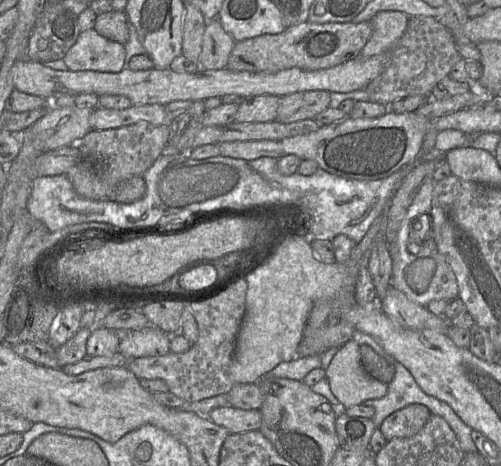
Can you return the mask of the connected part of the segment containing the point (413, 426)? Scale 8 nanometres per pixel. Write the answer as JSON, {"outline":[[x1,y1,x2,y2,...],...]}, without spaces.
{"outline":[[411,404,386,417,380,431,387,441,416,435,427,423,431,413,421,404]]}

